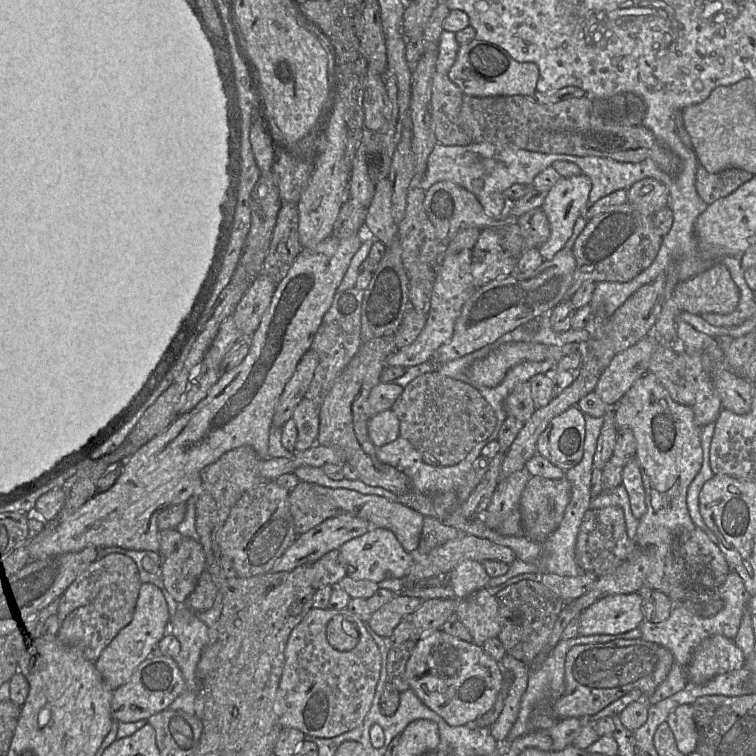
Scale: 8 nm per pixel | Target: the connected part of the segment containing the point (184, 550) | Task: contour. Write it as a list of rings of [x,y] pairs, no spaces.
[[[186,537],[177,550],[164,558],[162,577],[164,589],[178,603],[184,603],[194,591],[206,569],[206,557],[200,542]]]

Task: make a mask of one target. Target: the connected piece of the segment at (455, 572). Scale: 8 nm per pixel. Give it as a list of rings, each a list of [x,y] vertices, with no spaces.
[[[470,559],[461,561],[449,573],[449,577],[450,585],[458,600],[485,588],[490,579],[482,562]]]

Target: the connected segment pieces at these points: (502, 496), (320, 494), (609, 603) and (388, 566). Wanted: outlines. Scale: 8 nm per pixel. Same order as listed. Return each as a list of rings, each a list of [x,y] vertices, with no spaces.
[[[526,467],[501,480],[484,513],[486,526],[503,536],[524,536],[520,500],[531,475]]]
[[[304,481],[290,492],[289,506],[297,536],[341,513],[328,496],[328,487]]]
[[[638,592],[606,596],[580,614],[580,636],[617,635],[638,628],[645,621]]]
[[[371,527],[362,536],[344,543],[339,550],[346,575],[353,580],[369,580],[378,584],[389,578],[404,578],[415,563],[413,554],[406,551],[395,534],[386,528]]]

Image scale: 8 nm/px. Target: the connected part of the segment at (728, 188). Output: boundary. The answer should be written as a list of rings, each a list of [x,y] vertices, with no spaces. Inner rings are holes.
[[[698,161],[696,190],[698,195],[710,205],[716,200],[726,197],[752,177],[752,173],[739,168],[710,173]]]

